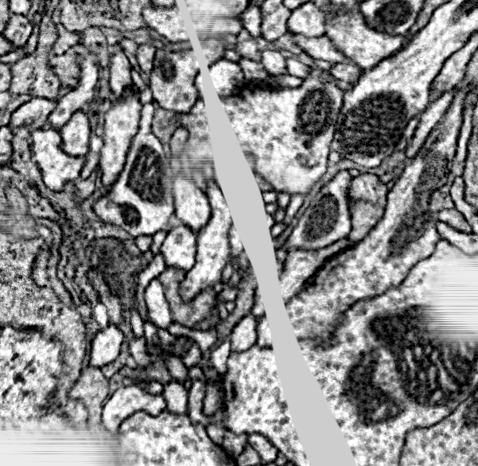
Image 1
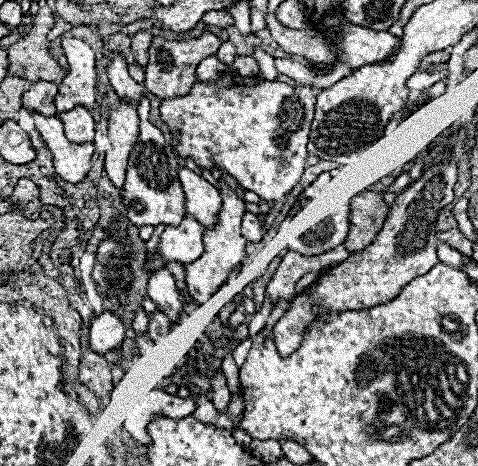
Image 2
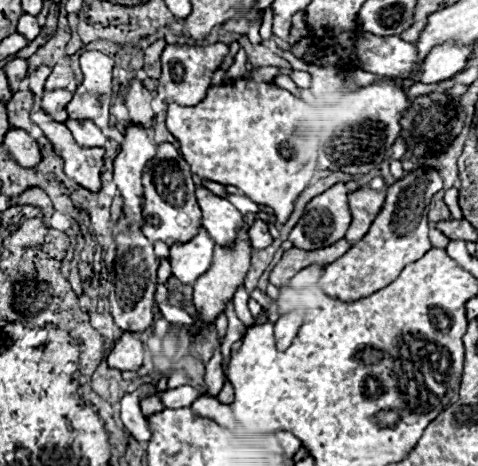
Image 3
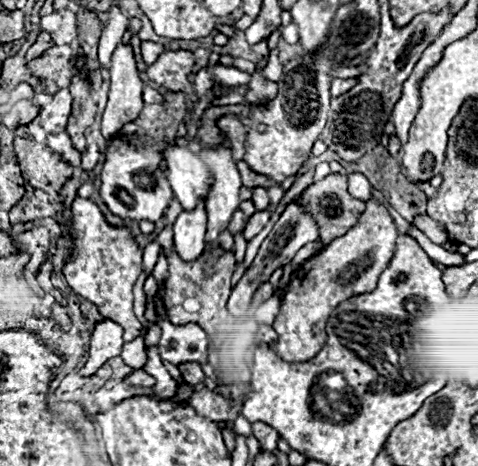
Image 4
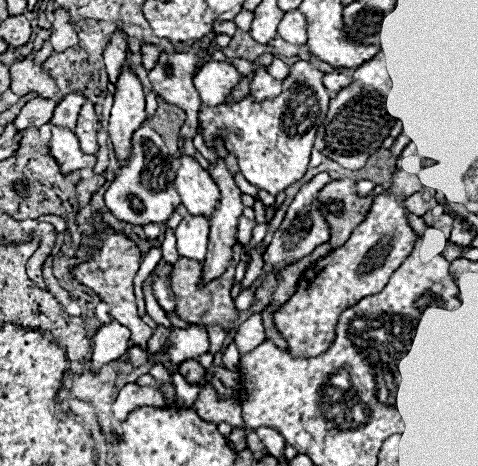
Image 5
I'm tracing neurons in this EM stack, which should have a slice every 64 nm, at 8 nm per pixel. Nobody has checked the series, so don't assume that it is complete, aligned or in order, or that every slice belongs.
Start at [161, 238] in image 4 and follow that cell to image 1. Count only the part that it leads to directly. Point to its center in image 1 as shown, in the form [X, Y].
[158, 265]

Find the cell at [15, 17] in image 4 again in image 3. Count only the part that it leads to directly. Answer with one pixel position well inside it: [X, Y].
[28, 26]

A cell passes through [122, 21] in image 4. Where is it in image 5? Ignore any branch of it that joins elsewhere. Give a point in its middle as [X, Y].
[116, 55]

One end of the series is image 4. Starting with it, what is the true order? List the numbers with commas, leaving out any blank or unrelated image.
4, 5, 1, 2, 3

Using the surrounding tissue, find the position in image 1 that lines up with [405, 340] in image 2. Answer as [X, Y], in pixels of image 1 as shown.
[416, 319]

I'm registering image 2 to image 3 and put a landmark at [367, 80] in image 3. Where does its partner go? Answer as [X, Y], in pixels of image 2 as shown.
[359, 72]

